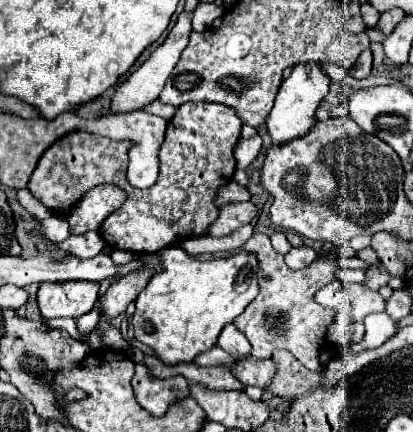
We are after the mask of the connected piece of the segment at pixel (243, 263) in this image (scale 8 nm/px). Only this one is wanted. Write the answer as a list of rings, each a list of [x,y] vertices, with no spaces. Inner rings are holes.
[[[168,247],[164,251],[158,251],[158,255],[162,259],[164,273],[152,275],[150,283],[142,289],[142,293],[136,299],[136,313],[132,315],[134,339],[148,345],[164,365],[190,363],[196,355],[212,349],[222,327],[226,323],[232,323],[258,295],[258,261],[250,253],[240,253],[216,261],[196,261],[180,247]]]

